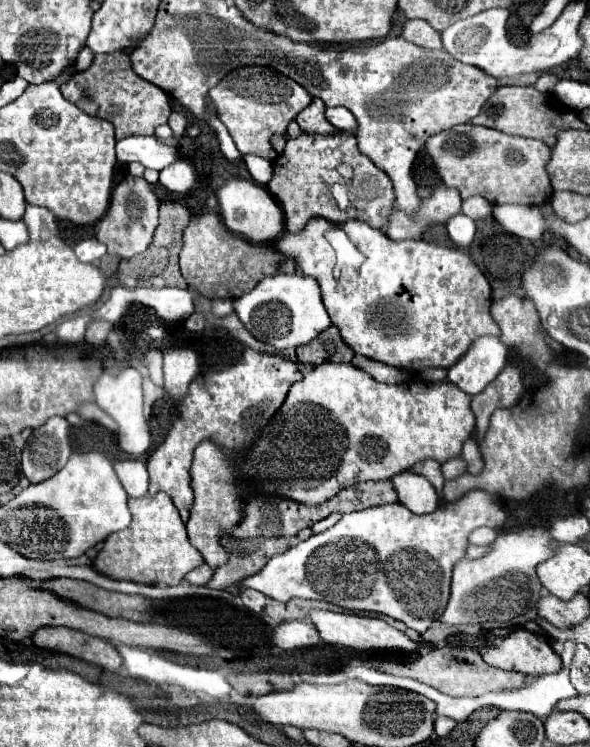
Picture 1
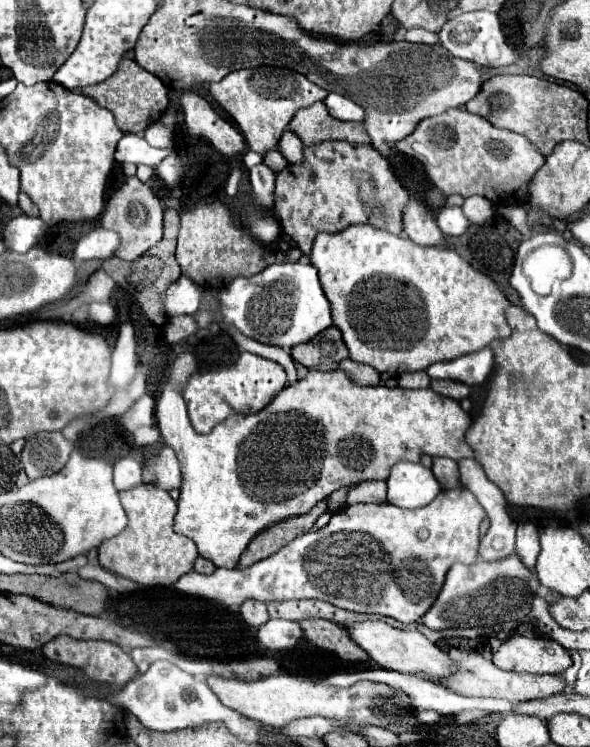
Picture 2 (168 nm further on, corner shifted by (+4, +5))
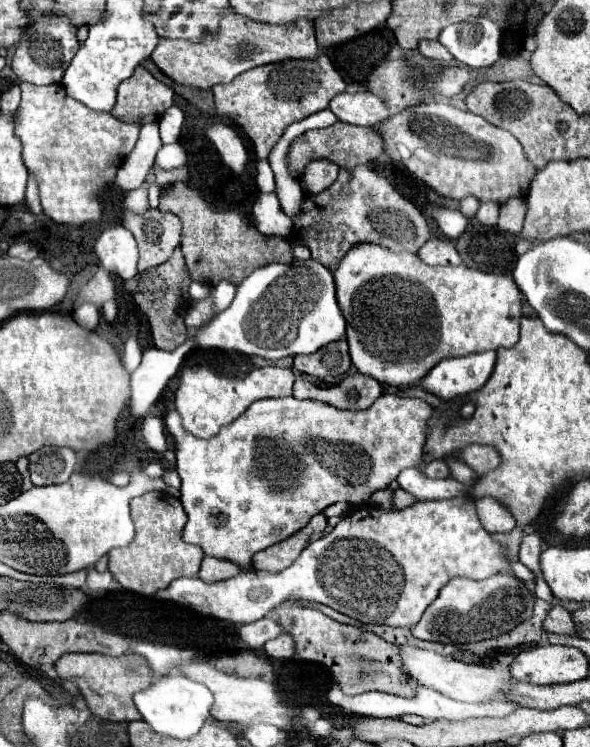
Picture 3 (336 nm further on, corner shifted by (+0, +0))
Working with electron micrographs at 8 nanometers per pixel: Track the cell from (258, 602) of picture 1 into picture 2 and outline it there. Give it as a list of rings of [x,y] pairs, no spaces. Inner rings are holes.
[[[248,599],[242,603],[240,607],[240,615],[244,617],[246,623],[250,623],[252,627],[260,627],[262,623],[266,623],[270,617],[268,617],[268,609],[266,609],[266,603],[262,601],[256,601],[256,599]]]

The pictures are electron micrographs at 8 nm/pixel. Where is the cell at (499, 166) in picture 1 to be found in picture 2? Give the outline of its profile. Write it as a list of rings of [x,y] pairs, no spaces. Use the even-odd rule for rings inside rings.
[[[452,109],[452,111],[446,111],[442,115],[424,119],[424,123],[422,125],[418,123],[416,131],[412,135],[408,135],[406,139],[398,141],[396,147],[402,153],[418,159],[426,167],[430,181],[444,195],[454,195],[454,193],[458,193],[462,197],[482,195],[496,205],[526,205],[530,199],[530,189],[528,189],[530,181],[532,181],[534,173],[546,161],[546,157],[526,137],[512,133],[512,131],[506,131],[506,129],[498,129],[492,123],[488,123],[484,117],[468,113],[466,109]]]

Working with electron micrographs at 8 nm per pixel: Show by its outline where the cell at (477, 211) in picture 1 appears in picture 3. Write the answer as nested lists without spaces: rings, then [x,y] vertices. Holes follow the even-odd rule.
[[[482,202],[480,208],[478,208],[478,222],[480,224],[486,224],[486,226],[496,226],[496,220],[498,220],[498,210],[500,210],[500,204],[494,204],[494,202]]]

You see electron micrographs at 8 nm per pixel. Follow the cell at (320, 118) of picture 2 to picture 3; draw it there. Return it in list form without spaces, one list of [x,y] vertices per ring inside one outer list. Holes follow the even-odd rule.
[[[338,122],[330,128],[308,130],[302,136],[298,136],[288,150],[288,170],[290,170],[290,176],[300,178],[312,160],[328,160],[340,168],[350,170],[350,168],[356,168],[360,164],[374,162],[382,152],[384,152],[382,140],[378,140],[378,134],[372,128],[360,128],[360,126]]]

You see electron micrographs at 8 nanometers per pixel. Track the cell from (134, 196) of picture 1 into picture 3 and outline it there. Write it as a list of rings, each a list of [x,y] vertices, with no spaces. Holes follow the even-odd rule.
[[[148,210],[144,216],[124,212],[122,226],[128,228],[140,248],[138,270],[150,270],[164,264],[172,252],[180,246],[182,222],[176,214],[162,214],[160,210]]]

